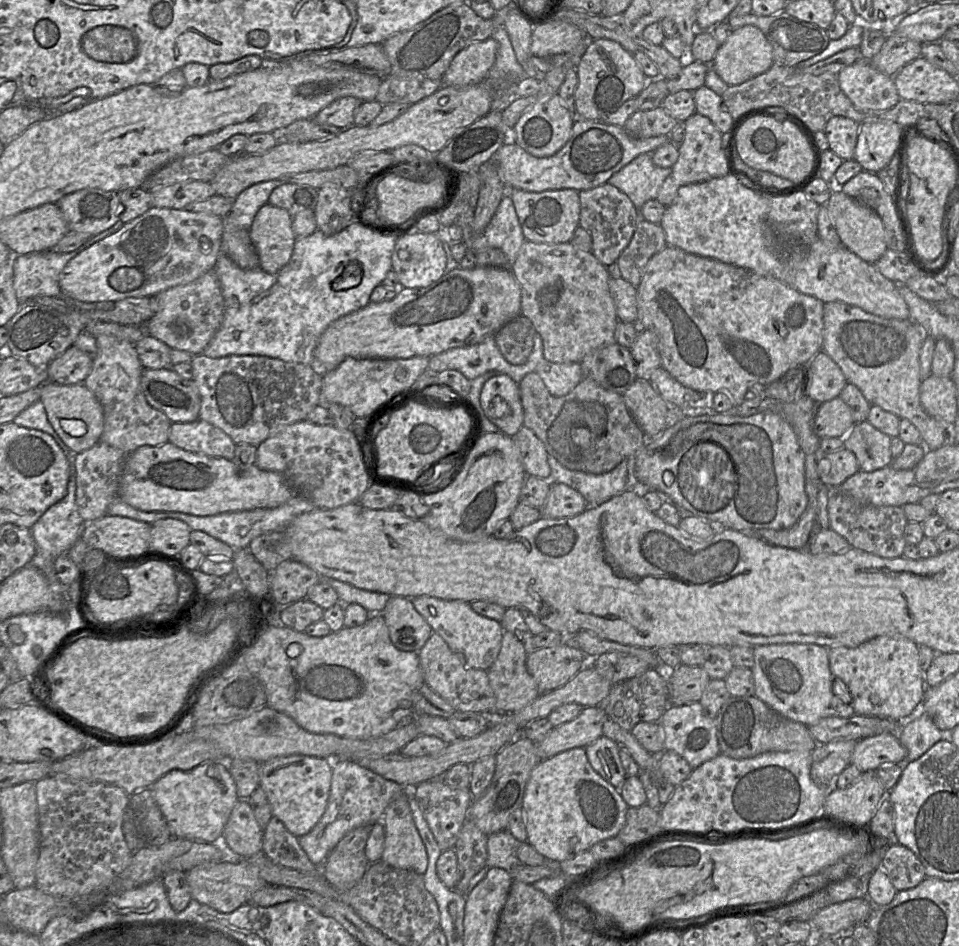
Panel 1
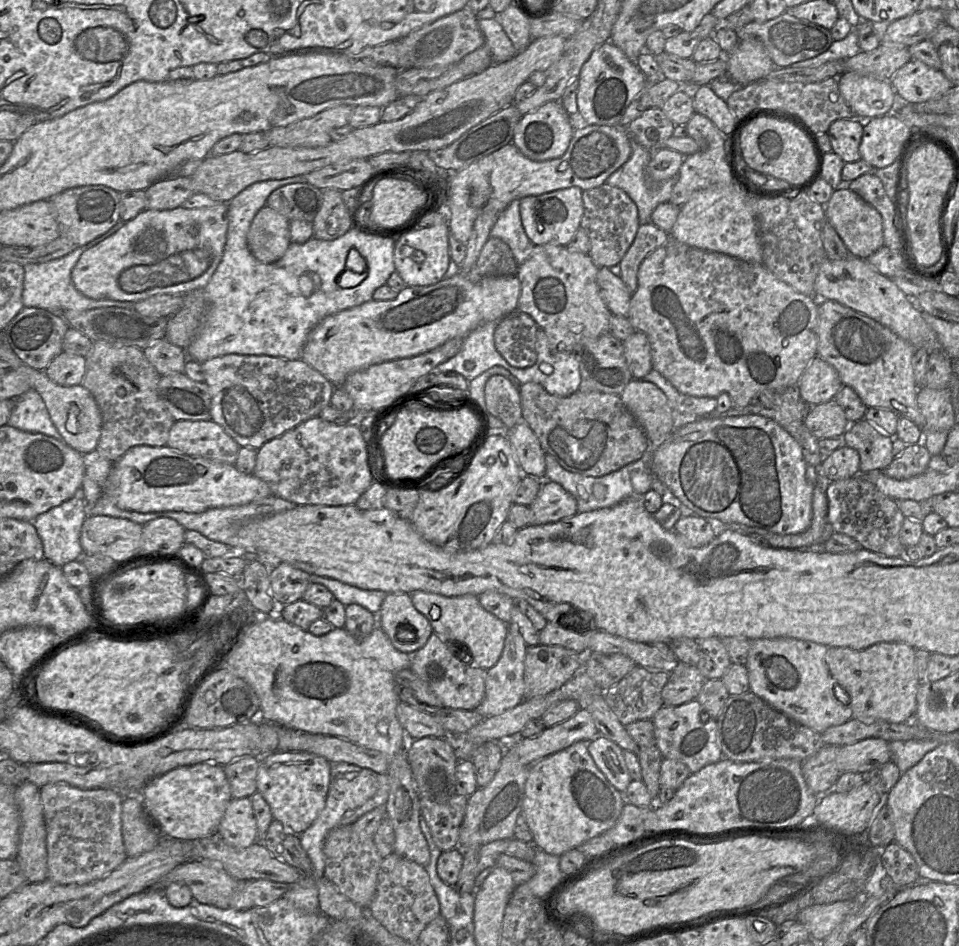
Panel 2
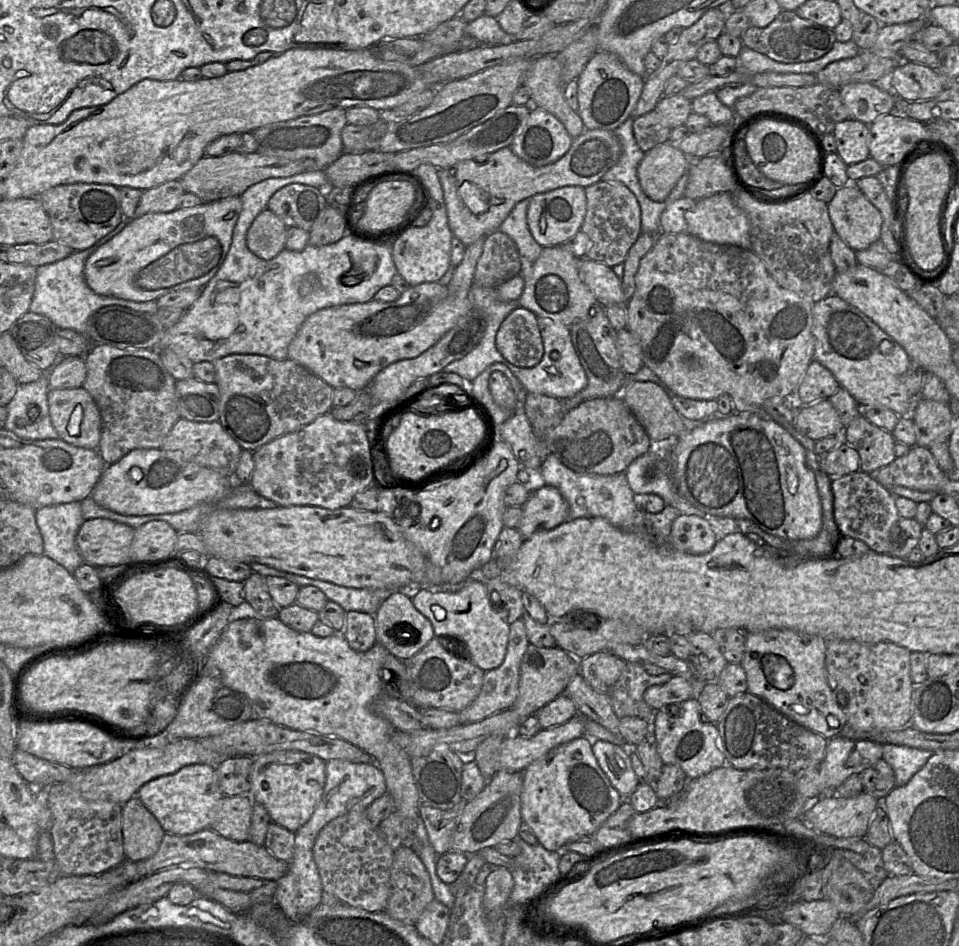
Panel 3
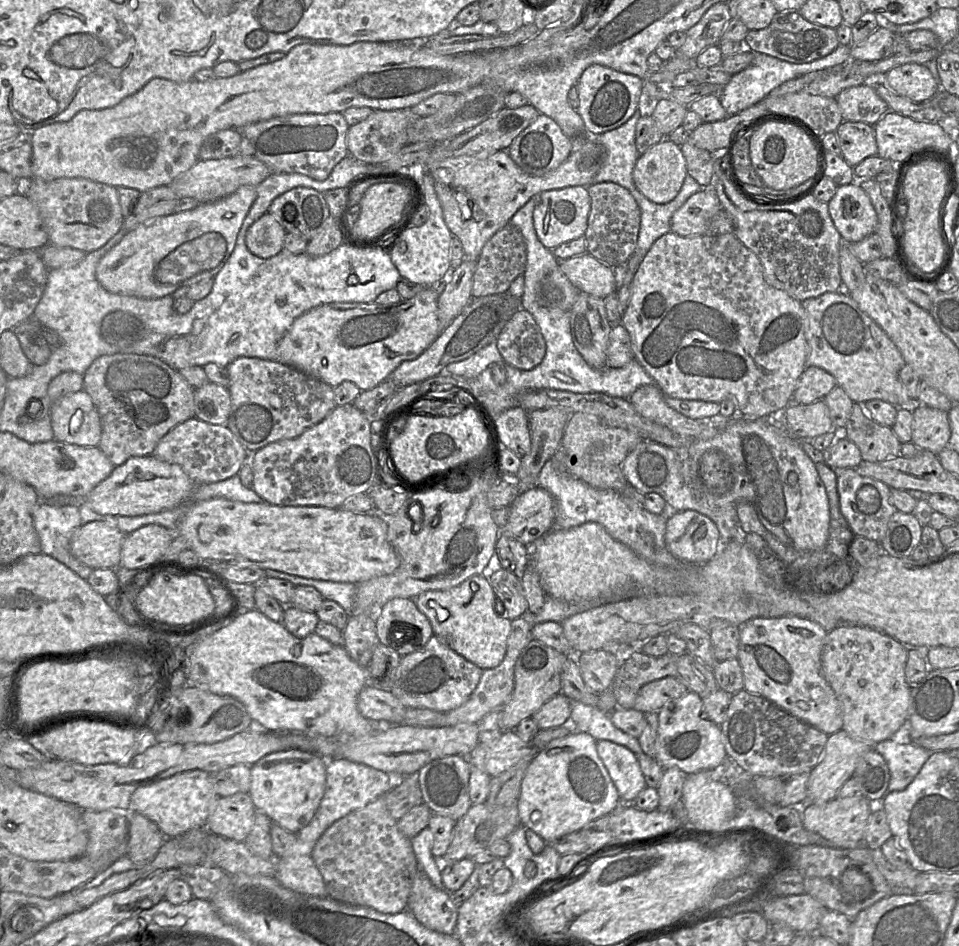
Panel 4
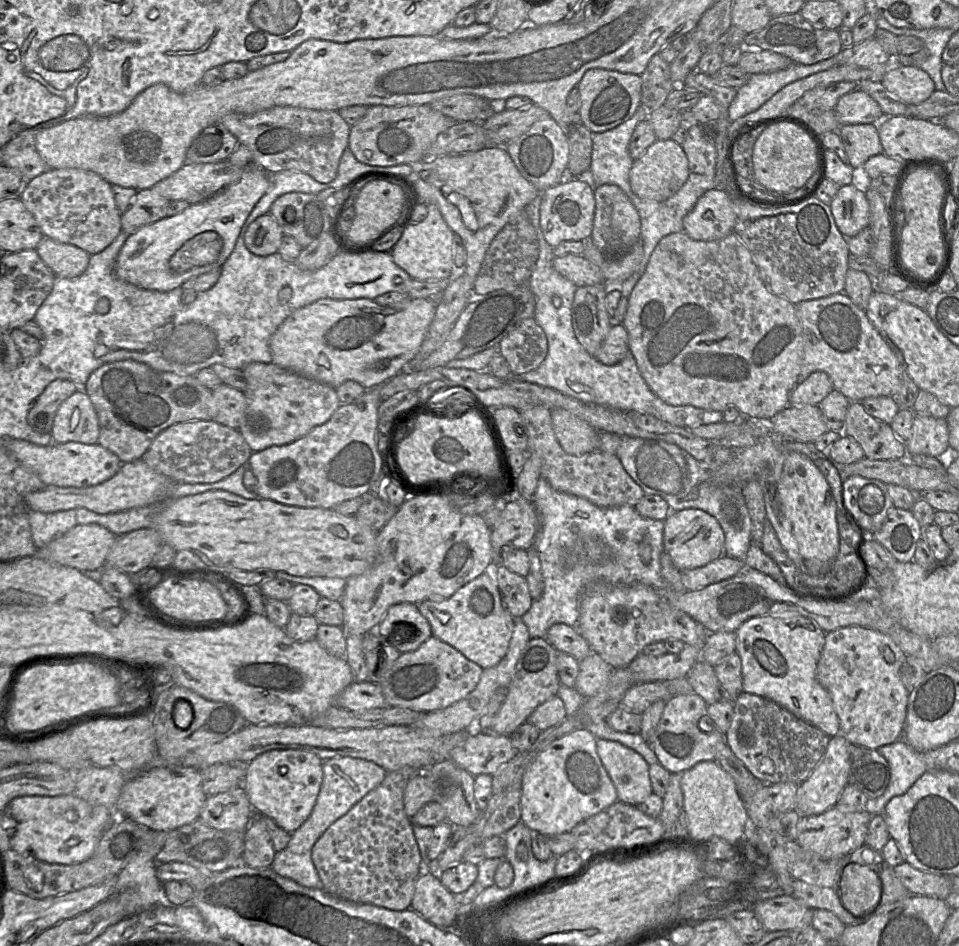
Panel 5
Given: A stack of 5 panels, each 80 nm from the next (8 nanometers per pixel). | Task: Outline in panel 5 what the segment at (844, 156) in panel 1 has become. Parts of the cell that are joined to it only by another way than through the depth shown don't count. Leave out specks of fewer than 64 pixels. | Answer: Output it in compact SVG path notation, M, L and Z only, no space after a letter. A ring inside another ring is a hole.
M878 124L840 125L838 133L849 165L857 171L870 157L883 153Z

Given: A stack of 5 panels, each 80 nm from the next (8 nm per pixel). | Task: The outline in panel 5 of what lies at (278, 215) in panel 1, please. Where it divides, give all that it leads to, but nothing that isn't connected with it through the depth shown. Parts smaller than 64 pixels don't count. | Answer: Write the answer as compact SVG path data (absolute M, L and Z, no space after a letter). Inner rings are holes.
M268 213L250 224L245 234L245 245L257 256L269 256L278 252L283 238L281 226Z

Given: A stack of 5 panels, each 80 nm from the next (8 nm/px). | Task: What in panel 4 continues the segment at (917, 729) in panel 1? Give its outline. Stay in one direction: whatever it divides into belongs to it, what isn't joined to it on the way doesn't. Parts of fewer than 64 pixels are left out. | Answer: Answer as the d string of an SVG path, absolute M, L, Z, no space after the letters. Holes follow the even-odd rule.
M900 728L892 739L873 747L885 759L890 771L887 793L906 789L932 754L907 738L908 729Z

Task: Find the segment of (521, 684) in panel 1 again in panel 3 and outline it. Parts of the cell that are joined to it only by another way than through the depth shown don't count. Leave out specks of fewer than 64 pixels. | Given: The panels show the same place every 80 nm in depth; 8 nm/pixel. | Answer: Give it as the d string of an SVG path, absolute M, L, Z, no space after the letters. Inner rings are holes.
M519 618L510 624L507 650L502 664L484 673L479 695L469 706L458 712L460 724L483 720L495 713L510 709L514 705L519 693L520 665L528 645L525 624L522 618Z

